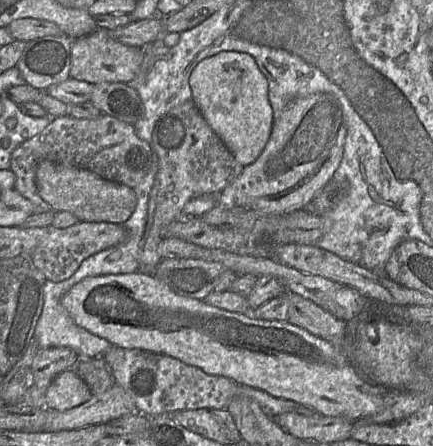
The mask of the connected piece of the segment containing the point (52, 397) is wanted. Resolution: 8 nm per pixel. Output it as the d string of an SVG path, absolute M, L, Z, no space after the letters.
M75 370L59 373L50 383L44 396L44 406L64 411L79 406L92 396L91 390Z

